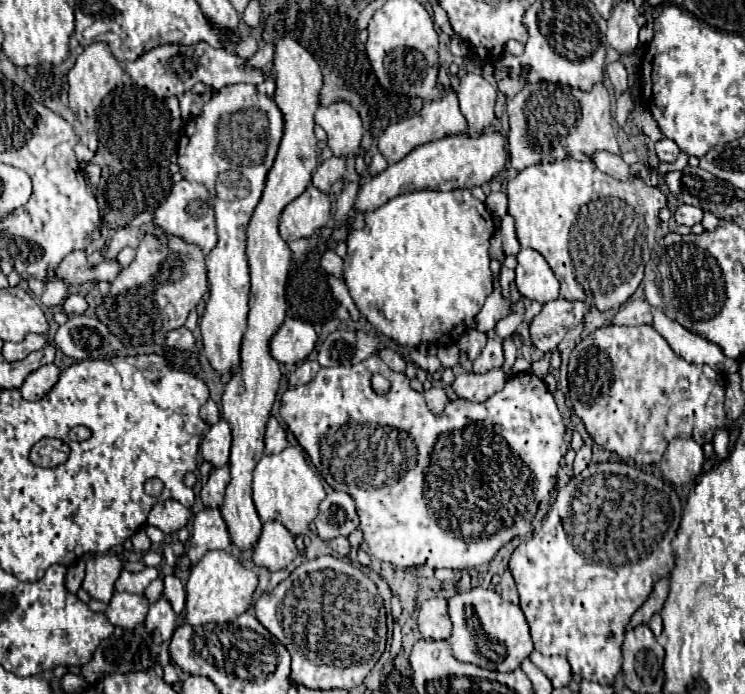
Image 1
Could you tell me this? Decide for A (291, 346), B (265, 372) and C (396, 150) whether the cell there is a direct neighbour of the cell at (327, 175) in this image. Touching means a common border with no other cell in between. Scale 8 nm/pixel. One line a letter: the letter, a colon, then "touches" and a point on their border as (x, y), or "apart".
A: apart
B: touches (314, 170)
C: apart

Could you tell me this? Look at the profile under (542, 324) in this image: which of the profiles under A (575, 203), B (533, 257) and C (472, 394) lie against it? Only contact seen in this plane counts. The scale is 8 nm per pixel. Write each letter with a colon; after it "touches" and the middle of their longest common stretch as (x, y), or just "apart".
A: touches (575, 299)
B: touches (551, 299)
C: apart

